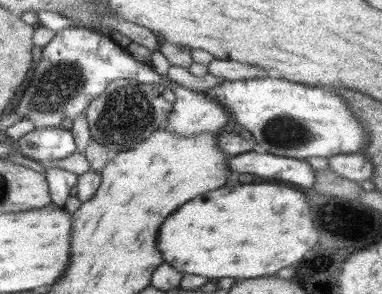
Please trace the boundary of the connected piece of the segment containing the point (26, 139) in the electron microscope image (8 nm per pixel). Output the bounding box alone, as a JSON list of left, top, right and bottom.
[18,127,76,162]

